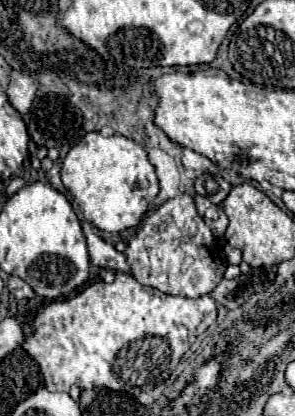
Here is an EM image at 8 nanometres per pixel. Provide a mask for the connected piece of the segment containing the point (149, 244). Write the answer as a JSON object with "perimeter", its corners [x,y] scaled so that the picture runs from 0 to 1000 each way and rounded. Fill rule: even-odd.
{"perimeter":[[[634,464],[559,483],[539,502],[505,512],[478,536],[478,555],[437,579],[424,613],[444,637],[444,661],[471,680],[573,709],[681,714],[715,704],[763,656],[729,570],[668,512],[654,474]]]}

